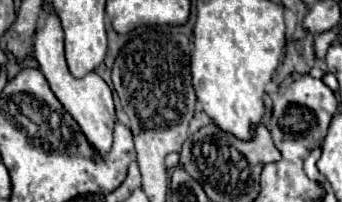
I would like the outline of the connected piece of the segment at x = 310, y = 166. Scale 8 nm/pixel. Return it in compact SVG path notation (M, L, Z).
M318 146L318 148L314 148L312 152L310 152L310 156L306 158L306 162L304 162L304 170L306 170L306 174L312 178L312 180L318 180L318 182L324 182L324 176L318 172L318 168L316 168L316 162L318 162L318 158L320 158L320 152L322 152L322 148Z

